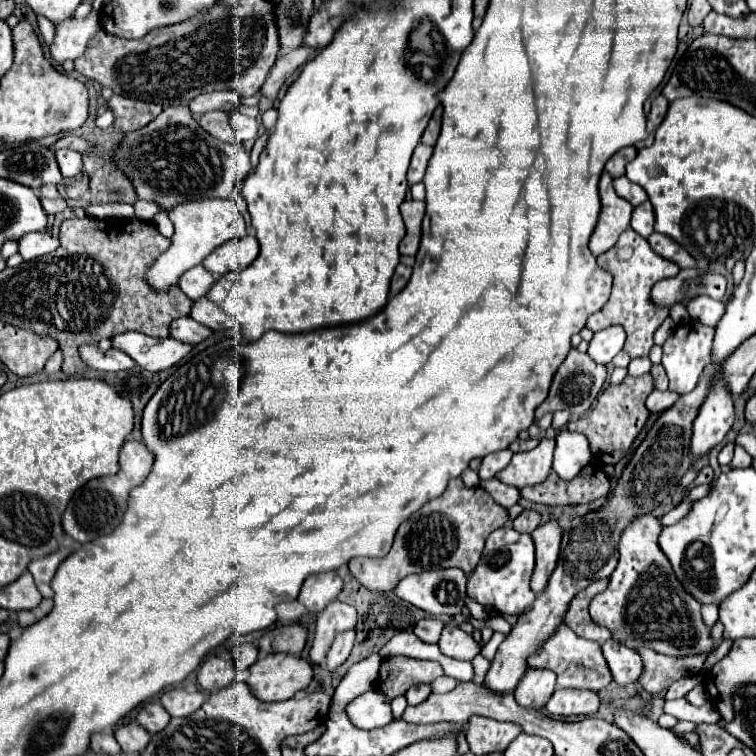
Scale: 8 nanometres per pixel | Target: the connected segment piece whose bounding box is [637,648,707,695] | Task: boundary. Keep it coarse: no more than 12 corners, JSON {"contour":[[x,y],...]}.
{"contour":[[637,648],[639,684],[654,695],[699,674],[707,654],[663,656]]}

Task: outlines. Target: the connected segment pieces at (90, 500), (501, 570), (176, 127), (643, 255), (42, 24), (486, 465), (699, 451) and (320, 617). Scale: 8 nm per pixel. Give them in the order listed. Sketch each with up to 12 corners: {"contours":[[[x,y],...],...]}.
{"contours":[[[125,442],[121,470],[69,500],[63,530],[79,544],[111,534],[155,456]],[[489,536],[467,594],[501,614],[535,600],[531,536]],[[187,106],[125,132],[111,162],[165,212],[231,198],[243,144],[209,136]],[[627,228],[597,258],[613,276],[593,332],[621,324],[625,352],[647,356],[669,316],[649,292],[679,272]],[[37,16],[37,24],[45,42],[51,44],[55,26],[45,16]],[[509,450],[487,454],[479,468],[481,480],[493,478],[509,464]],[[721,370],[693,420],[691,452],[705,456],[733,426]],[[333,600],[317,614],[311,660],[325,666],[335,632],[353,628],[353,606]]]}

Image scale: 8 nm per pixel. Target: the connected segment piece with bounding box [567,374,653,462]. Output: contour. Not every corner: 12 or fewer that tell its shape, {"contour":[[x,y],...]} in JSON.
{"contour":[[651,374],[601,392],[567,428],[623,460],[651,414]]}

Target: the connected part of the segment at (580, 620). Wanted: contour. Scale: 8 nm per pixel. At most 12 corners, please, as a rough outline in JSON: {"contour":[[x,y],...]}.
{"contour":[[609,578],[593,582],[569,602],[563,622],[577,636],[599,644],[609,628],[595,624],[587,608]]}

